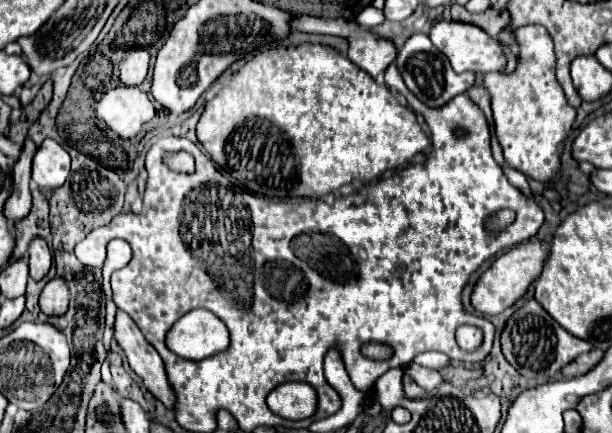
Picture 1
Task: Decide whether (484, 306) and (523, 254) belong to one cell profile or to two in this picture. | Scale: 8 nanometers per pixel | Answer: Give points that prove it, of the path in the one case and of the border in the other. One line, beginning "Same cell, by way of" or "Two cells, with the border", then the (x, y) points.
Same cell, by way of (513, 268)

